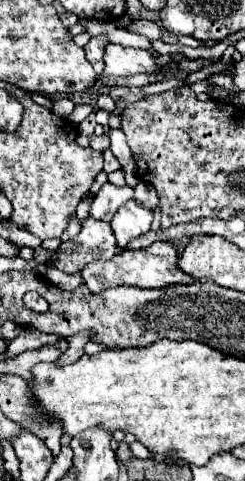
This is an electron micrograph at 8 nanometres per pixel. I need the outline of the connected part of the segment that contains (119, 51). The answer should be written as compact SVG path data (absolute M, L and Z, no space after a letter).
M107 44L105 74L131 76L131 74L147 74L147 70L155 70L155 58L147 50Z

